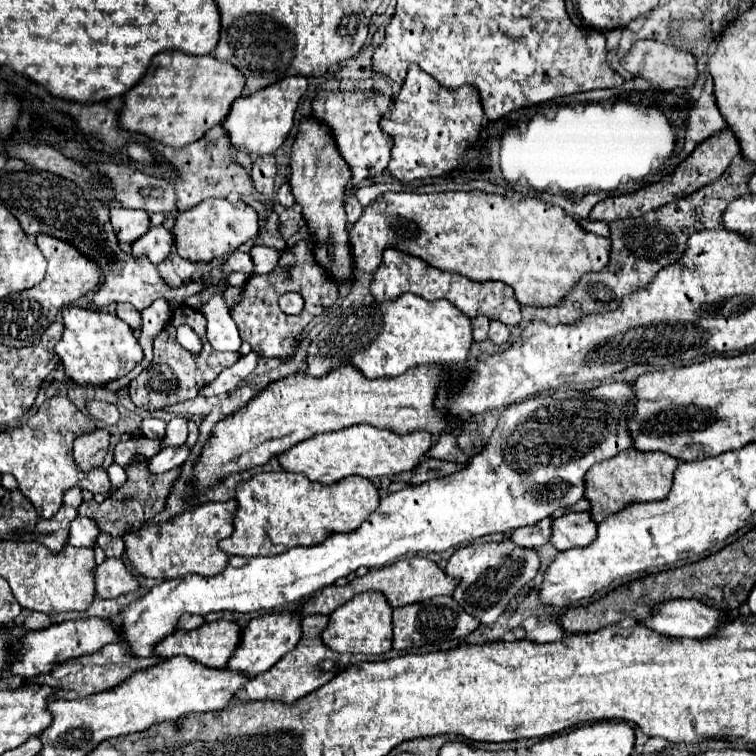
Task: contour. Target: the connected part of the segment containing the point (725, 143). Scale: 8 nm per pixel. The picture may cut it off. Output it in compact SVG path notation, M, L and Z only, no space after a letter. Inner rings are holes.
M724 129L724 131L718 131L714 135L710 135L706 141L702 141L676 169L674 173L670 173L666 179L654 183L654 185L648 185L648 187L642 187L630 195L620 195L620 197L608 197L604 201L600 201L592 213L590 213L590 219L592 221L614 221L614 219L624 219L624 217L642 217L644 213L660 207L660 205L666 205L670 201L676 201L684 195L690 195L692 191L700 189L702 185L706 183L712 183L716 181L724 171L726 167L732 163L734 155L740 151L740 145L738 145L738 139L734 137L734 133L730 129Z

